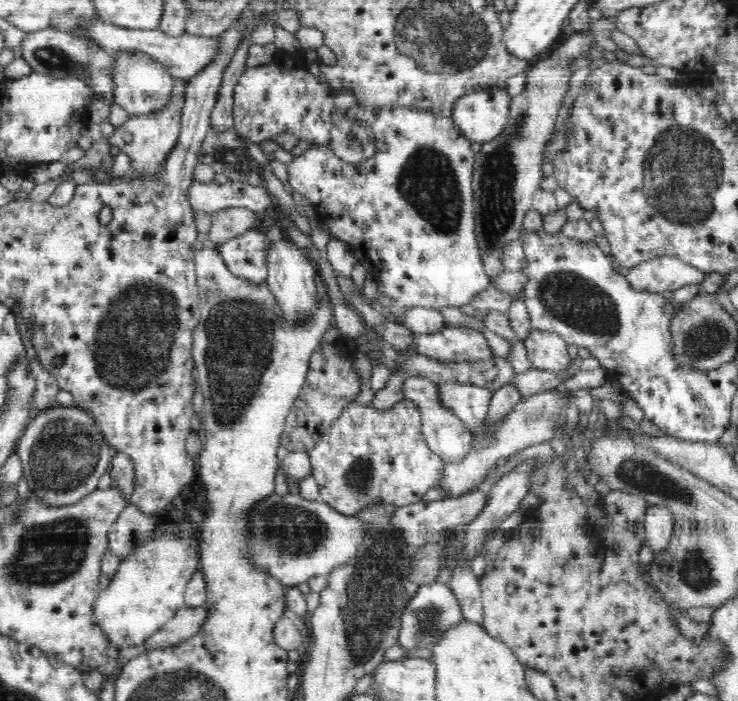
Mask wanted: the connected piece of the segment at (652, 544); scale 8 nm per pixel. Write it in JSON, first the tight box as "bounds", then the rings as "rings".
{"bounds":[643,505,673,553],"rings":[[[650,505],[644,515],[644,526],[643,544],[656,553],[662,553],[673,533],[673,512],[668,507]]]}

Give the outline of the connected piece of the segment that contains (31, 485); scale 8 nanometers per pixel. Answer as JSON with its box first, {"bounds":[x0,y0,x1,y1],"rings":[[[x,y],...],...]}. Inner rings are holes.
{"bounds":[15,406,117,507],"rings":[[[70,406],[36,412],[25,426],[15,453],[20,457],[29,496],[50,507],[71,505],[98,489],[98,480],[109,470],[117,451],[103,439],[88,411]]]}

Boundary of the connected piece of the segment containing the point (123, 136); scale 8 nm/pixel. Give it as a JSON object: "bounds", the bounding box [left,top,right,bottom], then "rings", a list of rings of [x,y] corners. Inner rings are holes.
{"bounds":[108,79,187,178],"rings":[[[174,79],[172,100],[166,108],[157,110],[147,115],[131,115],[129,119],[118,127],[108,137],[113,152],[125,152],[131,159],[130,169],[133,170],[133,178],[151,177],[161,169],[161,164],[167,159],[169,152],[176,147],[181,131],[181,116],[185,102],[187,81]]]}

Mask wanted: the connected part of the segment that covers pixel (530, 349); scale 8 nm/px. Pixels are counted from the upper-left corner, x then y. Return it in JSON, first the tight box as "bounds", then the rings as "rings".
{"bounds":[524,331,573,375],"rings":[[[532,331],[524,340],[529,360],[532,362],[534,369],[550,371],[556,375],[562,375],[573,363],[573,359],[567,352],[567,343],[556,333]]]}

